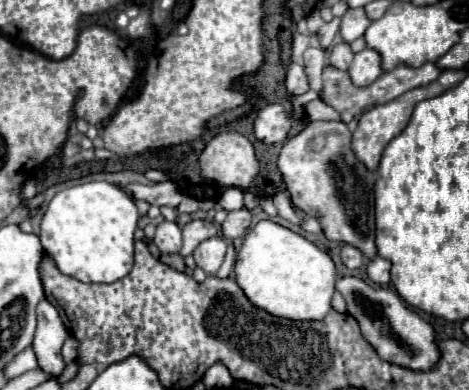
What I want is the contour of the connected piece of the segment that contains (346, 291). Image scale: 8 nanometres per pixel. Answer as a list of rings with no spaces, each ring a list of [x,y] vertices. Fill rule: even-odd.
[[[340,276],[336,280],[336,290],[346,300],[346,312],[360,324],[364,340],[378,352],[382,360],[416,372],[428,372],[436,368],[442,352],[438,348],[434,326],[408,308],[396,292],[382,286],[376,288],[356,276]]]

